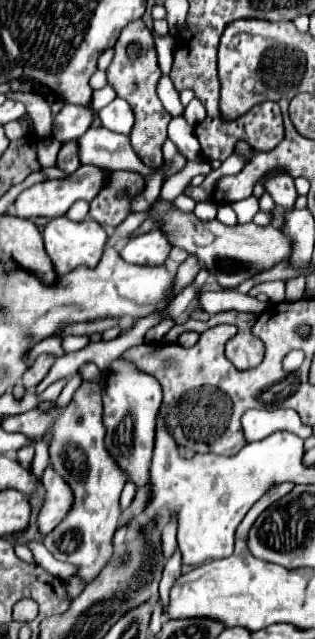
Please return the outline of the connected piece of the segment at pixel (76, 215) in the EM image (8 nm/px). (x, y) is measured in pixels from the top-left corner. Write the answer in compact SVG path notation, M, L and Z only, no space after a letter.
M77 201L77 203L67 211L67 217L69 217L71 221L83 221L83 219L89 217L87 213L89 213L89 203Z

